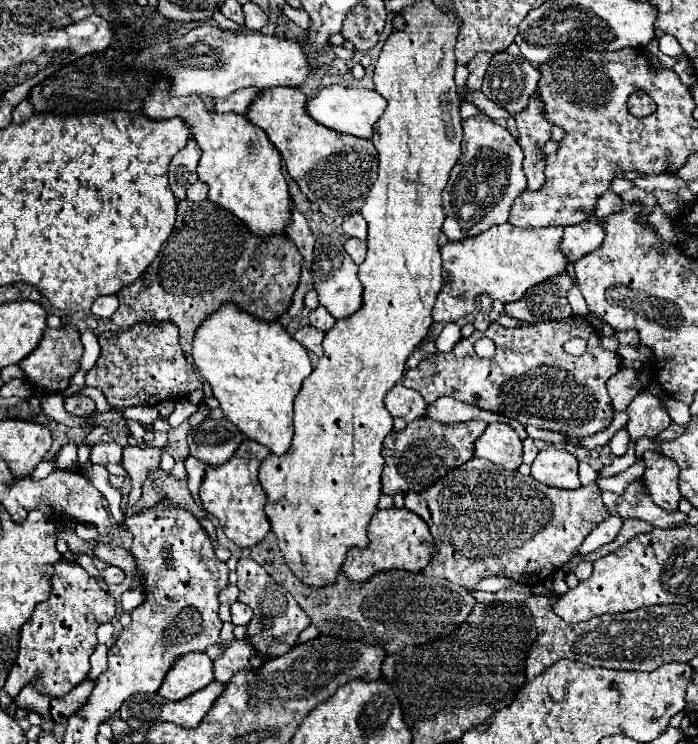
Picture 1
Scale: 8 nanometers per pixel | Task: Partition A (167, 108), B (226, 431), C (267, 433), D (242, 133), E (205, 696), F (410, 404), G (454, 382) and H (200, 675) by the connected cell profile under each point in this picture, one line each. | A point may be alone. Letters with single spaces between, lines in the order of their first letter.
A D
B
C
E
F
G
H

